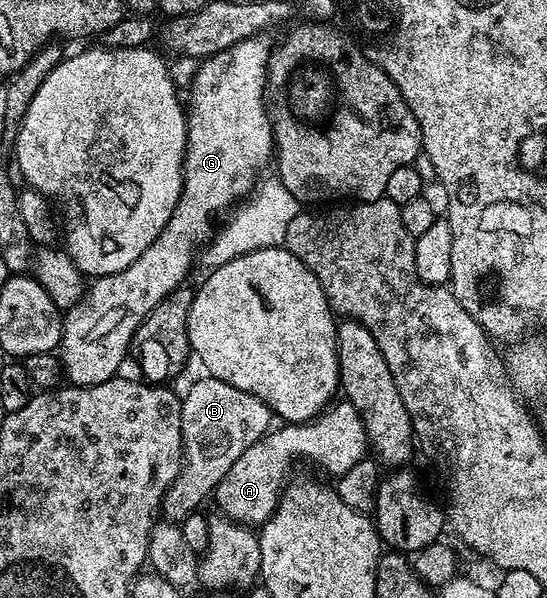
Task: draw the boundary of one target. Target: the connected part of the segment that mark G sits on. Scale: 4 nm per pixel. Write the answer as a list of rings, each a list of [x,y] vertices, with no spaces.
[[[259,35],[244,38],[222,53],[207,57],[201,62],[188,96],[190,105],[186,109],[186,154],[182,164],[182,194],[164,231],[123,273],[113,273],[89,282],[82,299],[65,310],[62,322],[62,344],[60,346],[61,368],[65,380],[71,386],[95,385],[111,381],[119,372],[126,352],[131,352],[132,338],[144,319],[171,291],[179,288],[190,273],[190,264],[195,264],[196,254],[203,243],[211,240],[215,232],[214,213],[225,214],[231,207],[250,196],[263,176],[262,168],[271,164],[276,153],[274,127],[268,112],[268,70],[272,56],[272,45]]]

